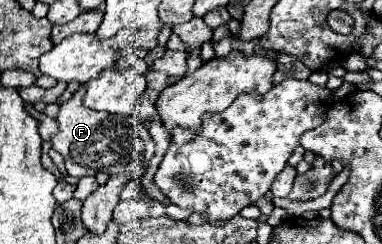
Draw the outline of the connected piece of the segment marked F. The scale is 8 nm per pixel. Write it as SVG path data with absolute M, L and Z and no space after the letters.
M80 87L80 91L72 95L72 99L64 101L60 105L58 115L54 117L58 123L58 133L52 135L50 143L52 149L64 157L66 173L72 177L96 175L98 171L104 171L108 175L124 173L132 181L140 181L140 177L148 167L148 161L154 157L154 141L146 125L136 123L124 115L90 111L82 105L82 97L84 87Z

